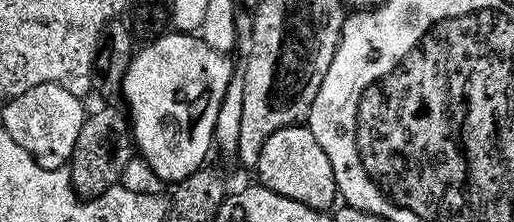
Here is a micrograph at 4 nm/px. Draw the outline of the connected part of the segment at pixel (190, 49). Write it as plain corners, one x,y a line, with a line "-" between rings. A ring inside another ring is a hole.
167,32
152,42
155,43
144,50
142,47
131,61
123,78
121,98
127,101
125,110
129,115
133,141
143,161
153,168
153,172
157,172
165,184
178,184
208,165
207,157
215,146
217,114
236,67
231,64
230,57
215,54
213,48
209,48
209,44
195,34

